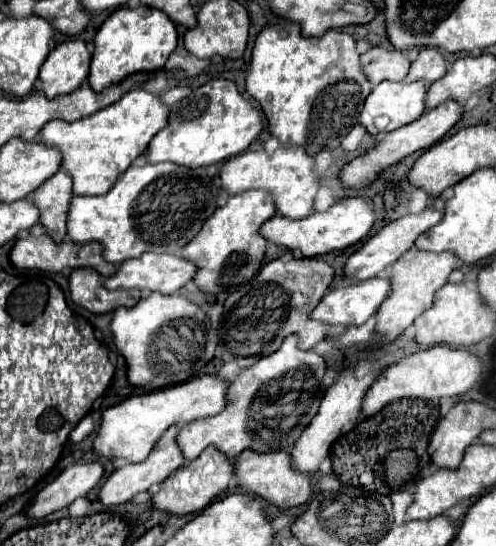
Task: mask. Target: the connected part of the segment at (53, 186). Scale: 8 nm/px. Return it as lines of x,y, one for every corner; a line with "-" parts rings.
62,169
32,193
32,203
40,211
40,223
56,243
62,243
66,237
66,217
70,201
72,179

